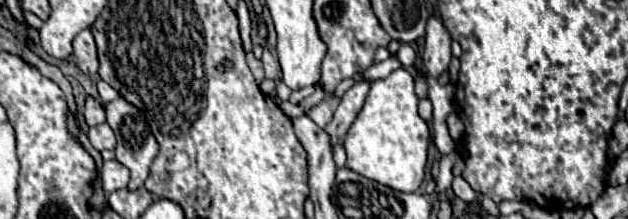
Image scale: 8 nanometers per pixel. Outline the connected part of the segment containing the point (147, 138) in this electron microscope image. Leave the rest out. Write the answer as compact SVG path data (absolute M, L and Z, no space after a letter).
M115 98L113 102L105 104L105 114L107 114L107 124L113 128L115 138L117 138L117 148L115 148L115 158L119 164L123 164L125 168L129 168L131 172L131 180L127 184L129 190L137 190L143 186L143 182L149 176L149 166L157 154L157 140L151 134L147 120L143 118L143 114L139 110L135 110L135 106L131 106L129 102L125 102L123 98Z

